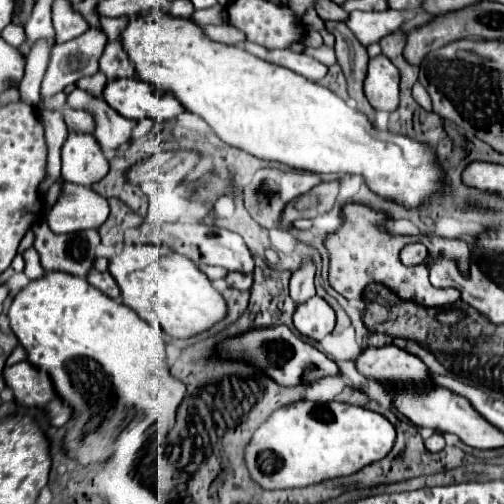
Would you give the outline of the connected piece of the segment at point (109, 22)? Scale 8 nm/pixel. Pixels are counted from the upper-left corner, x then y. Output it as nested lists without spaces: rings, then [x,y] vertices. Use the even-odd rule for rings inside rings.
[[[101,17],[101,27],[103,27],[103,31],[107,33],[107,37],[111,41],[117,41],[119,35],[121,35],[121,31],[123,31],[123,27],[127,25],[127,19],[131,19],[131,17],[119,17],[119,19]]]

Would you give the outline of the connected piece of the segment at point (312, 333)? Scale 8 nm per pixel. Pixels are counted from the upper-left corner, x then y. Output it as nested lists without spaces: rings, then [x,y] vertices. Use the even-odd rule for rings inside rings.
[[[311,297],[307,303],[299,305],[293,315],[295,329],[309,339],[321,341],[335,327],[335,311],[321,297]]]

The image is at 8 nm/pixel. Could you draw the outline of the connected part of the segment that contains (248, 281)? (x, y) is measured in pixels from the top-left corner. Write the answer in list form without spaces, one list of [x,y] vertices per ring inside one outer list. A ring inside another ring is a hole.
[[[227,273],[225,277],[229,287],[235,287],[239,291],[247,291],[253,285],[253,275],[245,275],[245,273]]]

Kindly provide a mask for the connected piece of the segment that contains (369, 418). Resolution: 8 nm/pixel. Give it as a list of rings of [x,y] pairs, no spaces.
[[[297,401],[277,409],[255,433],[245,449],[251,477],[263,489],[309,487],[327,479],[347,477],[381,461],[393,447],[395,429],[379,413],[349,403]]]

